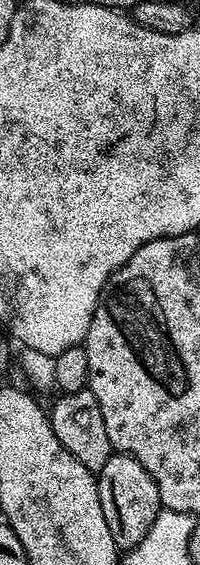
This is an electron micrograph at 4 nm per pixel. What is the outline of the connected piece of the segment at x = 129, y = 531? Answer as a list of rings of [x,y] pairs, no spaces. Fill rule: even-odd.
[[[120,453],[112,455],[107,461],[107,465],[103,465],[103,469],[96,472],[96,477],[99,505],[103,505],[103,517],[107,517],[107,529],[111,529],[111,537],[115,537],[117,548],[132,549],[135,545],[139,545],[139,541],[143,541],[143,537],[147,537],[151,525],[155,525],[155,517],[163,509],[159,489],[155,485],[155,481],[151,481],[151,473],[147,473],[147,469],[143,469],[143,465],[139,465],[139,461],[135,461],[135,457]]]

